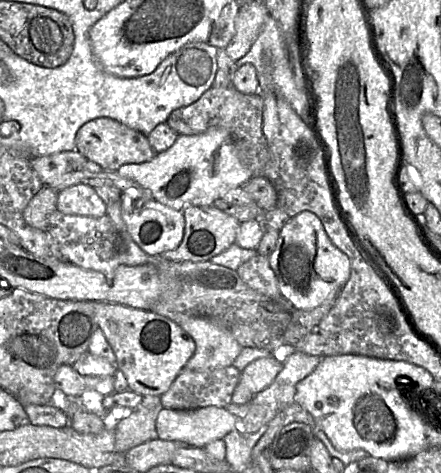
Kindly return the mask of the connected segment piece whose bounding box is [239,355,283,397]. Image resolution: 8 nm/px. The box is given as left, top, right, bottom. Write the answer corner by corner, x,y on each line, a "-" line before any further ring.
272,355
256,359
244,368
239,383
247,388
253,397
273,382
282,367
283,363

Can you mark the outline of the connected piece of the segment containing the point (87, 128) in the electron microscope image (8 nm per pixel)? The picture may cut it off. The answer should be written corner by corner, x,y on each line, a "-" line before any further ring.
108,117
97,118
84,124
77,131
75,143
75,151
98,164
103,171
117,171
125,164
144,163
157,155
147,135

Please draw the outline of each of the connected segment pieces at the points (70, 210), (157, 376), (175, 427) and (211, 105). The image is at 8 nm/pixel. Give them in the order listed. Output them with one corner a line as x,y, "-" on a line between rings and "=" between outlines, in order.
77,184
58,192
57,210
68,215
102,217
106,215
107,205
97,195
95,188
86,184
=
103,303
103,305
95,305
94,319
113,349
116,368
124,373
129,390
142,396
164,394
196,350
194,339
177,322
152,311
120,304
=
207,406
195,410
162,409
156,423
157,437
175,441
189,447
204,447
208,443
223,439
236,425
236,417
226,408
=
212,86
197,101
172,111
166,122
179,135
197,135
215,127
228,129
241,162
254,176
263,176
263,170
269,160
269,147
263,133
263,106
261,93
244,94
233,86

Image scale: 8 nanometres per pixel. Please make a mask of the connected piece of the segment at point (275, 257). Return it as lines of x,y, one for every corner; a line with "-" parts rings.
302,211
289,219
280,230
276,247
268,258
277,277
282,298
288,300
294,309
311,310
325,302
335,301
340,290
350,278
349,257
332,243
321,220
311,211

